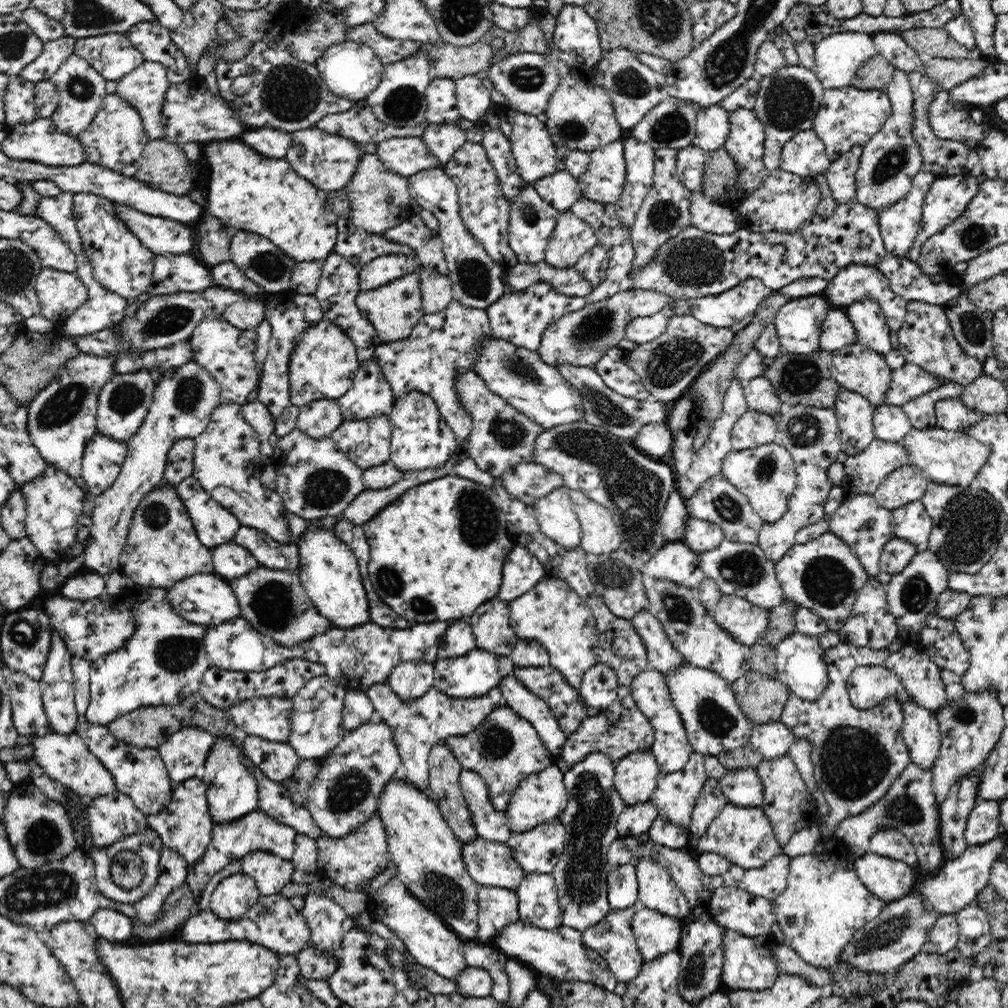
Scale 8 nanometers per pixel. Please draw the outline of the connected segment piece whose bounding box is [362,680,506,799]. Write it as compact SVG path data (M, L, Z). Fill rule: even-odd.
M384 680L384 682L370 684L362 692L368 695L369 701L374 705L377 718L382 719L392 729L402 766L406 770L404 780L414 785L420 793L424 793L426 799L431 799L427 790L430 749L448 736L460 736L460 734L472 732L494 708L503 707L506 702L498 687L491 688L484 696L456 698L444 694L432 684L423 694L420 694L420 698L402 700L391 689L388 680Z

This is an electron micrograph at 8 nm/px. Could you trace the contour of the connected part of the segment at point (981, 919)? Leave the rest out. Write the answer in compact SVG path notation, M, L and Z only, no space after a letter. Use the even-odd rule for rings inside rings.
M976 904L955 913L959 926L957 949L964 957L974 957L996 940L989 923L990 913Z

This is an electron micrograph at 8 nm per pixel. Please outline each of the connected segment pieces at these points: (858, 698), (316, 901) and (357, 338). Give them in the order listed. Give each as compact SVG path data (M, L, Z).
M885 665L856 667L846 680L846 691L850 703L858 710L871 709L890 697L898 702L912 700L898 675Z
M324 890L308 891L302 896L302 901L304 901L304 906L301 913L311 928L311 944L316 947L316 950L327 951L330 955L338 954L342 946L342 936L353 928L353 919L346 915L338 903L327 897Z
M328 254L322 260L321 278L314 295L320 301L324 316L339 326L343 331L353 340L356 347L356 354L359 361L370 360L375 358L375 350L383 341L378 336L377 331L373 327L369 318L364 318L364 314L360 314L355 300L357 294L360 292L358 268L350 261L346 260L339 254Z

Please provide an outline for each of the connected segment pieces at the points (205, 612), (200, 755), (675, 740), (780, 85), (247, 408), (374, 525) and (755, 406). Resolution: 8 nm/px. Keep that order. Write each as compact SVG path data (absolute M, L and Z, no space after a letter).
M214 573L195 574L167 590L168 602L180 617L208 628L240 617L239 604L228 581Z
M188 726L174 732L157 748L160 759L164 762L169 777L175 785L194 777L196 770L204 765L210 746L214 744L215 735L198 726Z
M652 668L637 672L631 686L631 695L638 708L648 717L654 730L654 742L650 746L650 751L656 757L661 771L683 770L693 753L693 748L688 742L682 717L671 699L666 677Z
M784 66L772 77L764 77L757 90L753 108L756 118L765 128L765 152L763 161L769 172L780 169L780 156L786 142L796 134L812 128L812 120L820 108L825 88L815 72L802 66Z
M247 401L240 405L242 416L246 422L253 426L253 429L260 437L260 454L262 454L262 463L269 464L273 454L273 448L268 443L268 436L274 433L274 418L270 411L266 410L260 401Z
M447 475L404 492L400 500L386 506L382 514L361 527L370 548L368 579L374 593L410 624L450 622L470 617L477 606L490 598L497 598L502 582L502 564L514 546L498 502L492 487L457 475Z
M764 375L750 378L744 385L744 394L751 410L776 414L785 408L783 403L779 402L772 383Z

